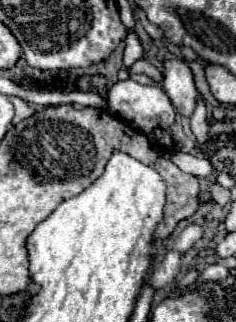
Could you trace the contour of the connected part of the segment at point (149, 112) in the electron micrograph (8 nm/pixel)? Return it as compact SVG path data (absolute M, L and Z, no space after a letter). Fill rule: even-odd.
M132 78L116 82L112 90L108 90L106 102L110 114L134 124L146 134L176 122L176 112L166 92L158 86L138 84Z

